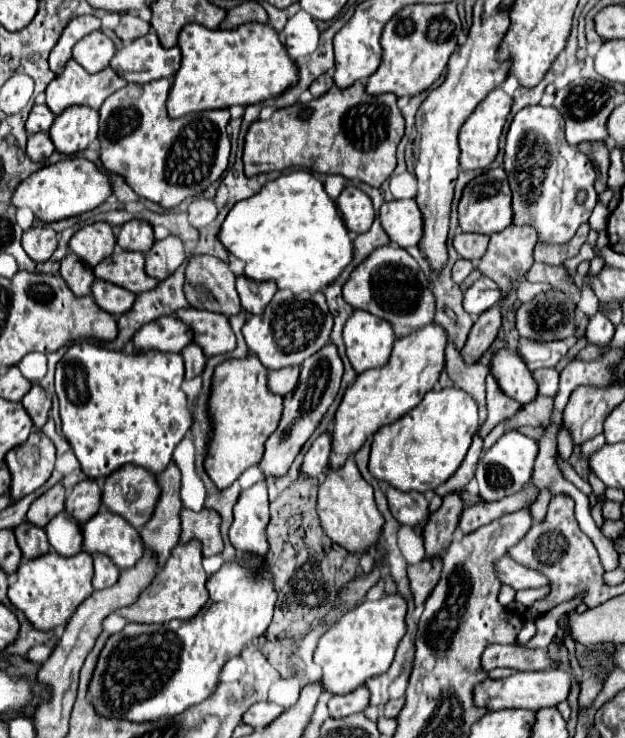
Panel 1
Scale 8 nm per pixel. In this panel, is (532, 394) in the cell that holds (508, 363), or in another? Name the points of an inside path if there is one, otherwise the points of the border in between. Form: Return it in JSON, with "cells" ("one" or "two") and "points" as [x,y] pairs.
{"cells":"one","points":[[520,370]]}

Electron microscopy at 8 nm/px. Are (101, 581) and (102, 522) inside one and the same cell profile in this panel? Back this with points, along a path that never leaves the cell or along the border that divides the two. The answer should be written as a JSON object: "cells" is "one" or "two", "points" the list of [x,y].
{"cells":"two","points":[[92,555],[101,554],[108,556],[108,558],[112,560],[112,562],[116,564],[116,566],[121,571]]}

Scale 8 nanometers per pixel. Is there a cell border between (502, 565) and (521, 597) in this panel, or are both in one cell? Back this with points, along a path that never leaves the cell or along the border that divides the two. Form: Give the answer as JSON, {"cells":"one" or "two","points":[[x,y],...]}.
{"cells":"two","points":[[515,591],[519,591],[521,589],[536,589],[549,586]]}

